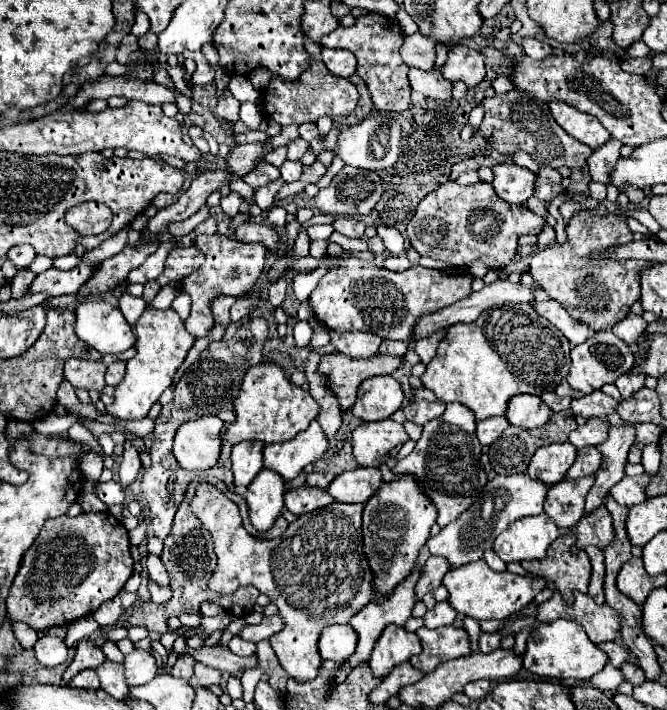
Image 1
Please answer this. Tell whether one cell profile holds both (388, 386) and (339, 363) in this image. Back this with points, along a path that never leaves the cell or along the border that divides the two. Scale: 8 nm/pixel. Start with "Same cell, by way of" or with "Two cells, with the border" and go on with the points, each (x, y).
Two cells, with the border (352, 409), (353, 404), (355, 404), (357, 390), (359, 389), (359, 386), (365, 380), (367, 380), (367, 378), (382, 375), (392, 375)

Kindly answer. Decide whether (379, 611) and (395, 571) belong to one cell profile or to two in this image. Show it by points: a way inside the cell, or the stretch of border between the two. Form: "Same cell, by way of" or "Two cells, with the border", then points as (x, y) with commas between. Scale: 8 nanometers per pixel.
Two cells, with the border (374, 601), (388, 598), (393, 593), (393, 590), (413, 573), (416, 565), (418, 565)

